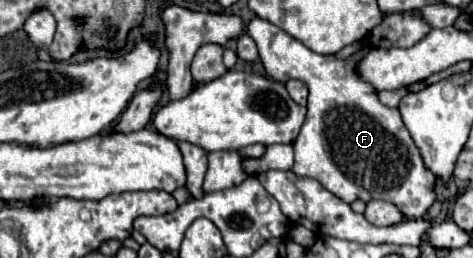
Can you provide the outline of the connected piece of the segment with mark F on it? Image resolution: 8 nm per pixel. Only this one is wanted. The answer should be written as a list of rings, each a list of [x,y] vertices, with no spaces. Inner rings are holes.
[[[257,16],[247,22],[247,34],[257,44],[259,54],[263,52],[267,76],[277,82],[297,78],[309,86],[307,118],[297,142],[293,142],[295,166],[291,170],[299,178],[321,182],[325,190],[347,204],[357,198],[363,202],[387,200],[393,202],[405,218],[423,218],[435,202],[435,178],[425,170],[399,110],[383,106],[375,88],[359,76],[359,60],[367,56],[371,46],[361,44],[349,58],[321,56],[279,26]]]

